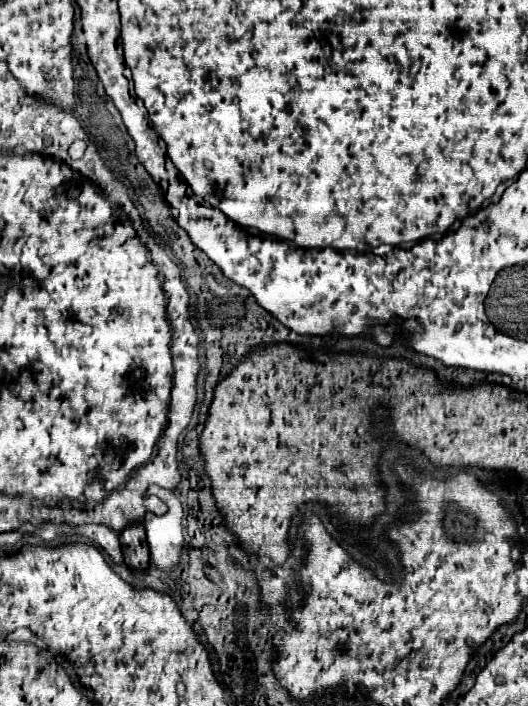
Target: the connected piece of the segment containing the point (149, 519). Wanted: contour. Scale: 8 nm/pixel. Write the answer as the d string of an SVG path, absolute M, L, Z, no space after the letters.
M151 484L145 490L145 496L155 494L167 504L167 514L157 516L153 512L145 514L145 530L147 530L147 544L151 550L151 562L159 570L171 570L179 562L179 554L183 548L183 506L179 496L169 490Z

